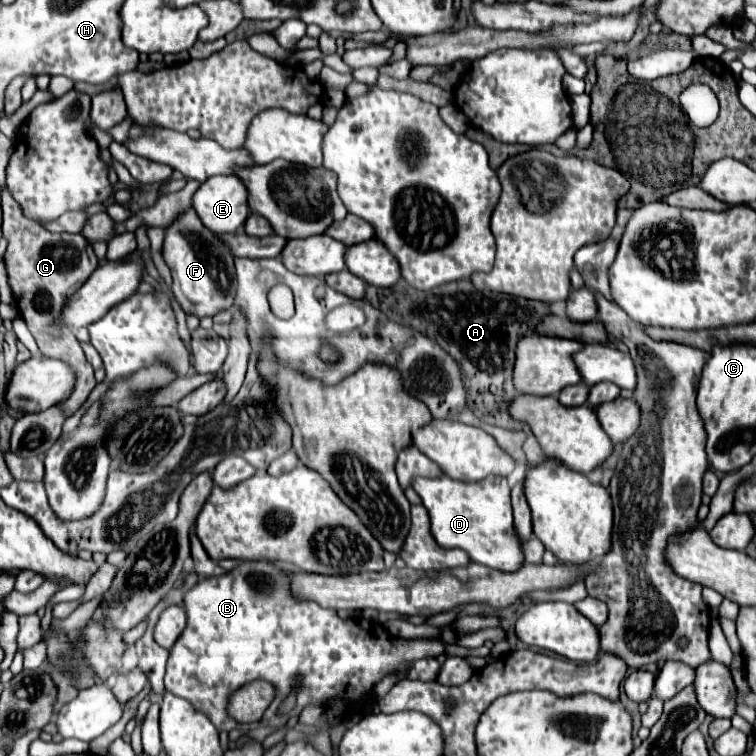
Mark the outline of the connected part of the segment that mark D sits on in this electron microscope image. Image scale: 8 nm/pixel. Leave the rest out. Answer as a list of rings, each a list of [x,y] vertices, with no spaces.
[[[446,475],[438,479],[416,477],[412,487],[428,509],[432,535],[442,547],[464,549],[472,561],[496,571],[512,573],[524,565],[524,543],[514,529],[510,485],[504,477],[486,477],[480,483],[462,483]]]

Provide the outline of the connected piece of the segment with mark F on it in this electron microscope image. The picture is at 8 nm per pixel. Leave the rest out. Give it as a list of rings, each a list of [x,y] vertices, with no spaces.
[[[194,209],[180,215],[166,229],[162,255],[172,271],[174,279],[172,293],[186,315],[196,315],[198,319],[202,319],[202,317],[214,317],[220,311],[230,311],[234,307],[238,289],[234,257],[228,253],[224,241],[202,225]]]

